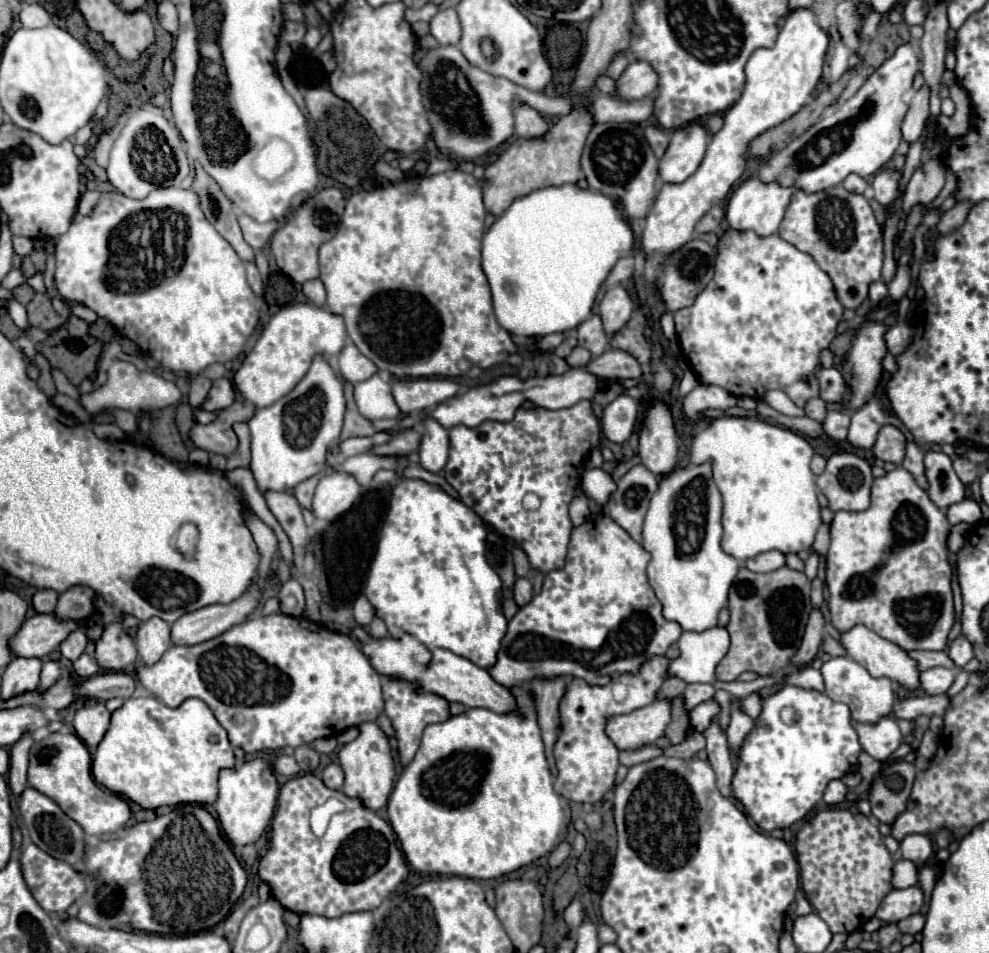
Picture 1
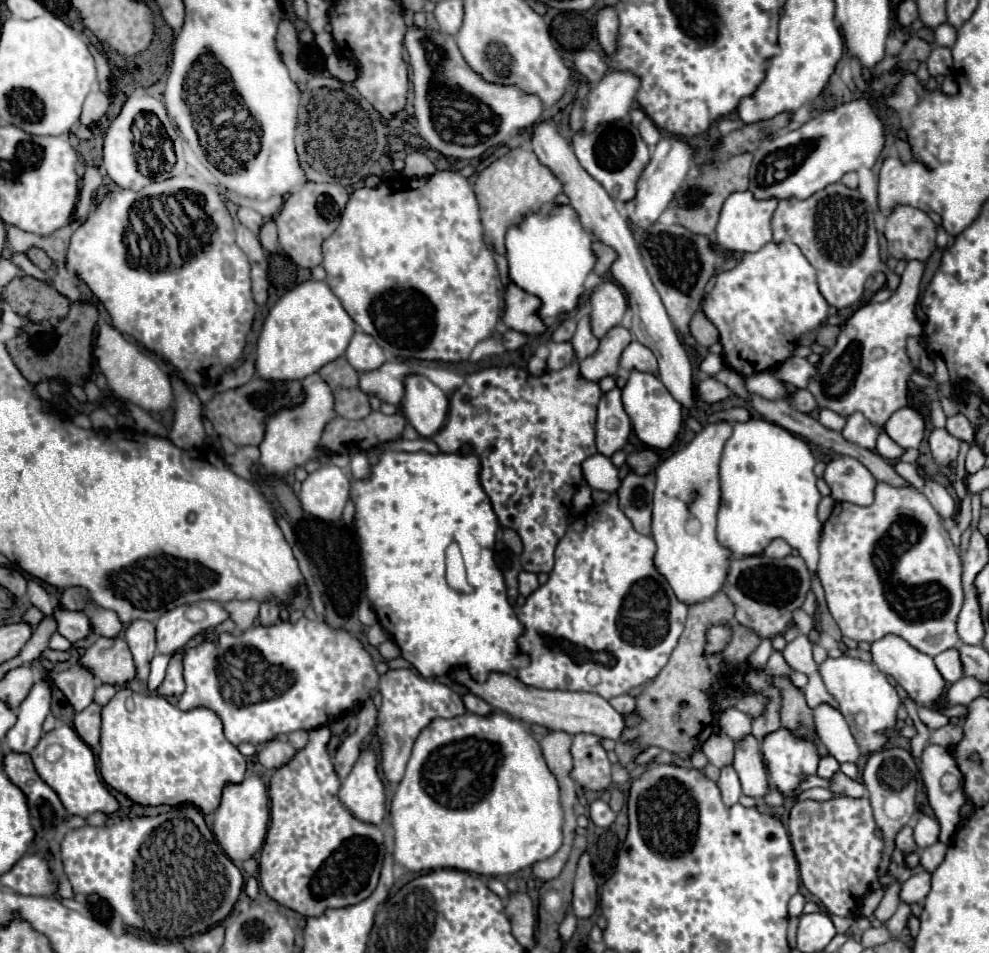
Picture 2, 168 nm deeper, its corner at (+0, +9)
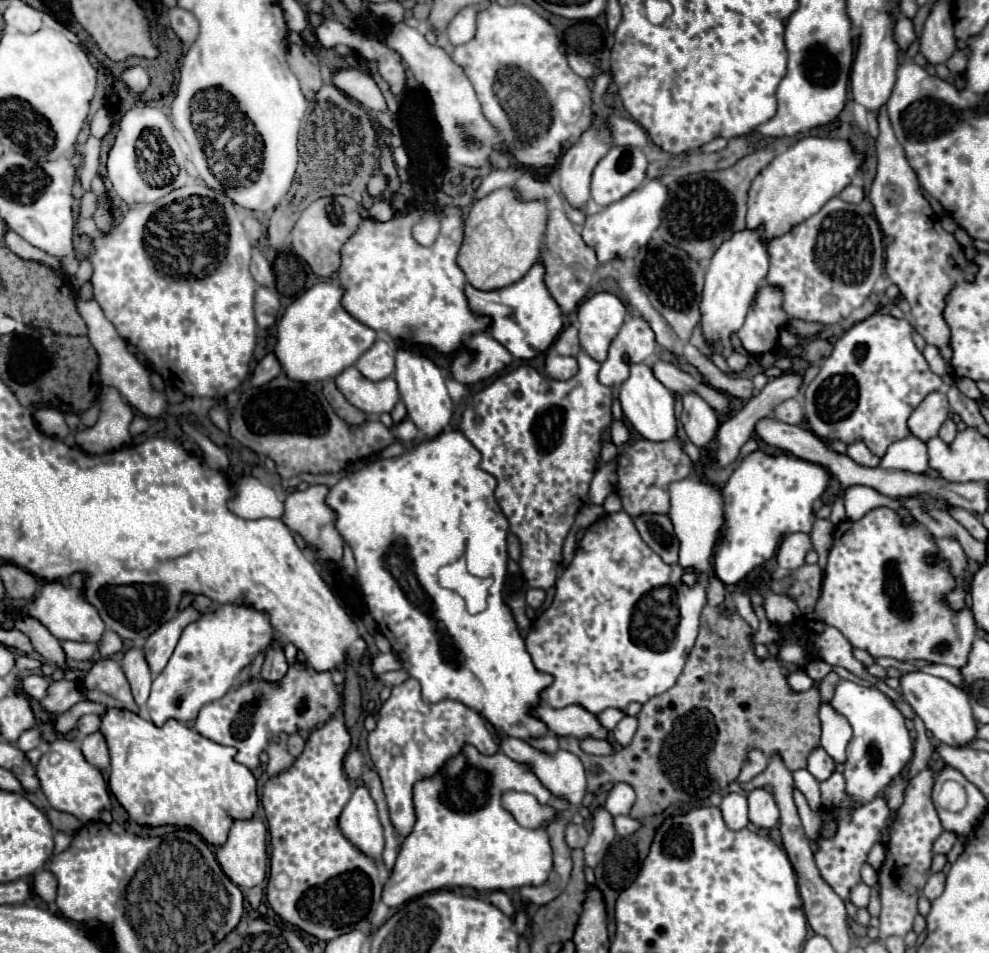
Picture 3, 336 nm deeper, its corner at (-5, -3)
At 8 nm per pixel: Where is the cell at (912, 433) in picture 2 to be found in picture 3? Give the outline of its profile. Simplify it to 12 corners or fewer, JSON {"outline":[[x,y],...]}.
{"outline":[[930,392],[912,412],[912,436],[928,442],[948,418],[944,392]]}

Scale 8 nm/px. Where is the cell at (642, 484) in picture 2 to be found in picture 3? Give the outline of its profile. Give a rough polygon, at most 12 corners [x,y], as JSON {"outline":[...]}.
{"outline":[[638,516],[642,540],[666,562],[678,562],[668,516]]}

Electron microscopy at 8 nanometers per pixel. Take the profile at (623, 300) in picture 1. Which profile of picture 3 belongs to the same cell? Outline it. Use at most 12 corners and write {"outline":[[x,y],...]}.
{"outline":[[600,292],[578,308],[582,350],[602,364],[626,308]]}

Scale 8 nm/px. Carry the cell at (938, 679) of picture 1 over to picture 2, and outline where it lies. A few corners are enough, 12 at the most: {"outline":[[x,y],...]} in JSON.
{"outline":[[955,648],[935,656],[935,666],[947,684],[963,676]]}

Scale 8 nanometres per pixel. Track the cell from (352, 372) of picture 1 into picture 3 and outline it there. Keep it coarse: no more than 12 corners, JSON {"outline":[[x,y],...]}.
{"outline":[[384,340],[358,358],[356,368],[368,380],[394,374],[396,350]]}

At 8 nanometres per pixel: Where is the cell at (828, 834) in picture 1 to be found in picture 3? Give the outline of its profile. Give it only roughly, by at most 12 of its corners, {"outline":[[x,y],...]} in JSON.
{"outline":[[884,796],[812,842],[822,878],[842,898],[890,816]]}

